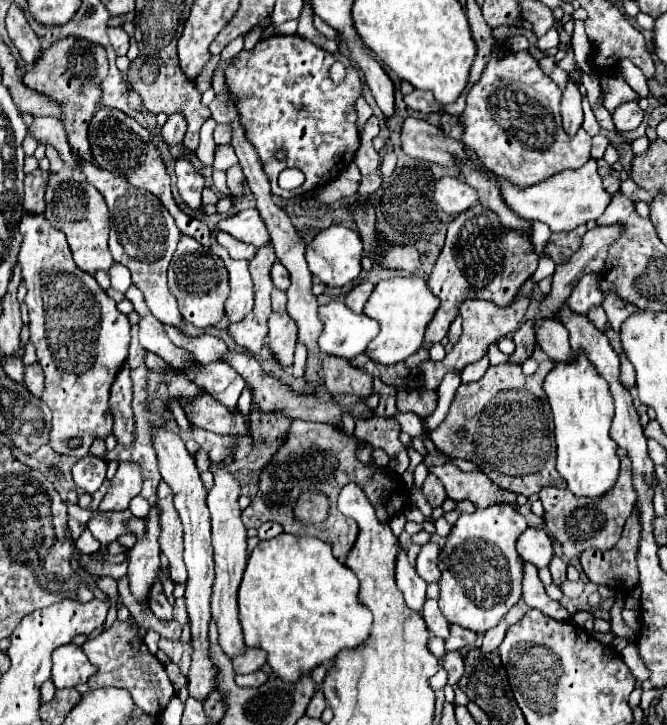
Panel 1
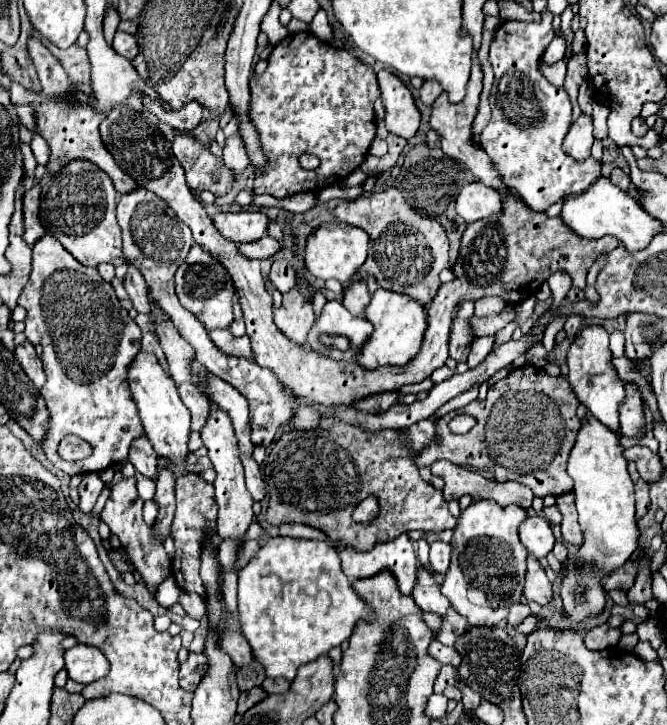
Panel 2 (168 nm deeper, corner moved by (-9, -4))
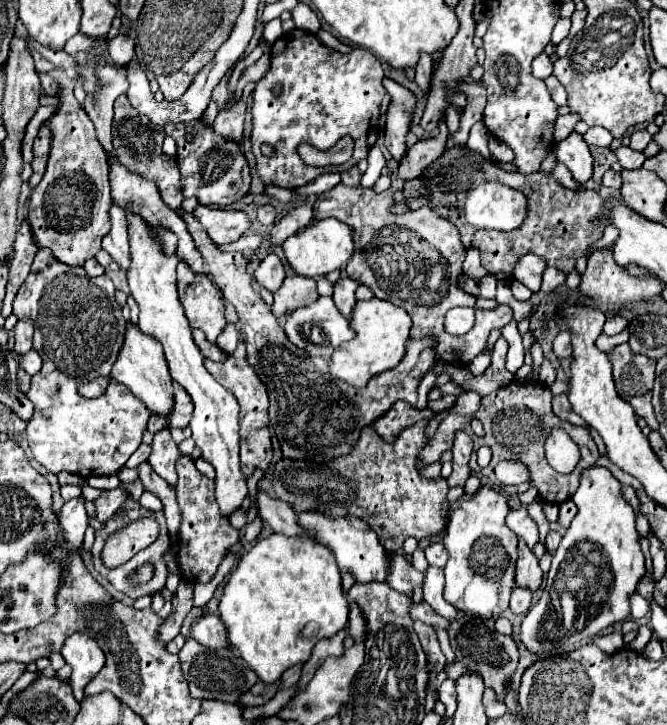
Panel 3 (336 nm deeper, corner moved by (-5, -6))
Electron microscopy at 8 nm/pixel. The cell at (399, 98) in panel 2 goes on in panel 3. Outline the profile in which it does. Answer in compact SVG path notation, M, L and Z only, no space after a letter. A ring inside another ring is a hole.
M384 78L382 84L390 96L386 128L384 128L386 148L390 150L394 160L400 160L406 152L404 142L406 142L406 132L410 130L410 122L412 122L412 116L416 110L416 98L408 88L400 86L398 82L394 82L390 78Z

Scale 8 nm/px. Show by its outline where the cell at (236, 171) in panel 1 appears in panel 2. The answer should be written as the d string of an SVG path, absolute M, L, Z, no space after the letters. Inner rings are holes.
M240 132L228 136L222 150L224 150L224 162L226 162L226 166L230 166L236 174L240 174L248 166L248 154L244 150L244 142L240 138Z

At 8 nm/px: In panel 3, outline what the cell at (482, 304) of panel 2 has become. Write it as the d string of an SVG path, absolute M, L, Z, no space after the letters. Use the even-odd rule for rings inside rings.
M484 278L482 282L480 282L480 294L478 294L478 298L490 298L490 300L494 300L496 298L496 284L498 284L498 280L496 278Z

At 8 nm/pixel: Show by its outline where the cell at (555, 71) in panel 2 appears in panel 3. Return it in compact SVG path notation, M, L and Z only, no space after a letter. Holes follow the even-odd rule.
M548 76L544 82L546 82L546 86L548 86L550 94L552 94L552 100L558 106L566 106L566 90L564 90L564 86L554 76Z

